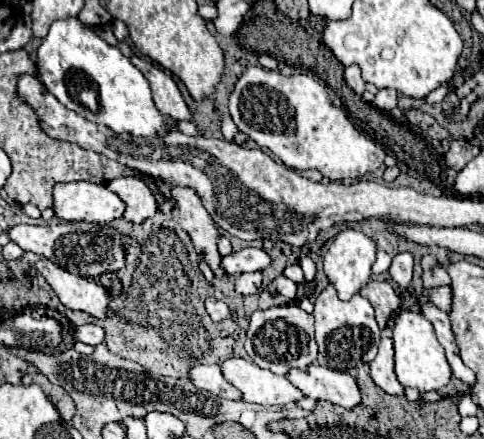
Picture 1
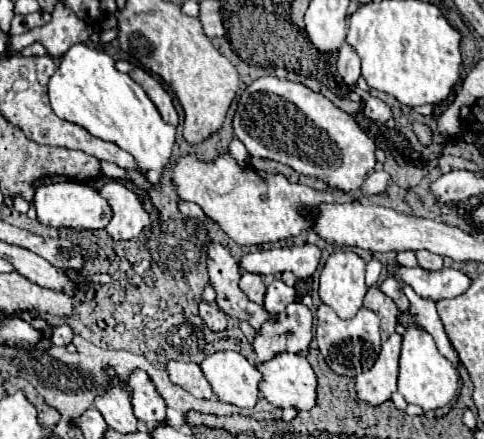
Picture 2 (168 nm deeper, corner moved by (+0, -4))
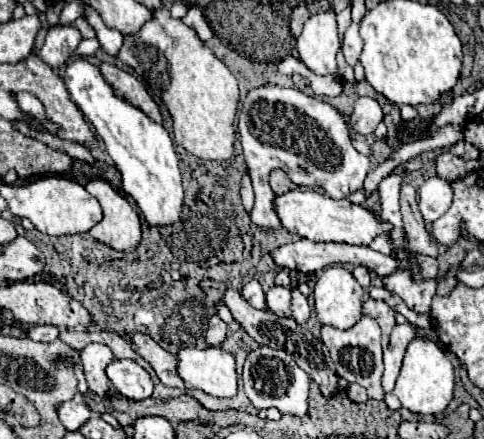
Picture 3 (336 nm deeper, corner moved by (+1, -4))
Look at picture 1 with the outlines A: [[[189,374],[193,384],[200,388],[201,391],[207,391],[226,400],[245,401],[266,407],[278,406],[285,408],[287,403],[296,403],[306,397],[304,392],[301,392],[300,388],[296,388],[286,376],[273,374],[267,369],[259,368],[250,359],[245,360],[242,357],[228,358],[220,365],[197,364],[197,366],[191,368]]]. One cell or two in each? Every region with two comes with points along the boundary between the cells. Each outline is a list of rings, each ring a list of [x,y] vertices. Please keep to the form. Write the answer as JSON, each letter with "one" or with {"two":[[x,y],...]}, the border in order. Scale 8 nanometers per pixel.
{"A":{"two":[[220,365],[220,370],[224,377],[241,392],[242,400]]}}

